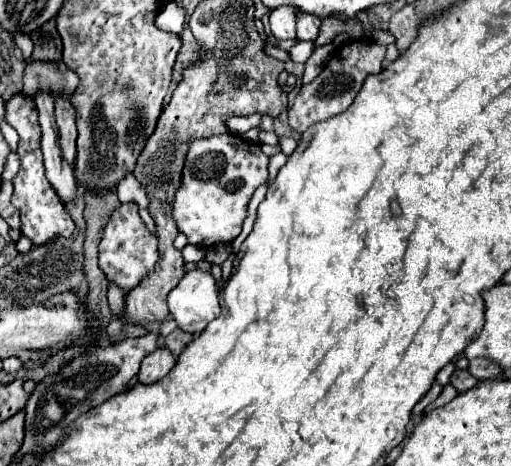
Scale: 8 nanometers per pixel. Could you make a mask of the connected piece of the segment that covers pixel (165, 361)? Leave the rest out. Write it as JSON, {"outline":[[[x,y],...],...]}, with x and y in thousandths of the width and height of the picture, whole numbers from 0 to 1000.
{"outline":[[[311,740],[307,753],[299,753],[295,762],[288,762],[276,779],[276,796],[272,796],[272,818],[276,822],[303,822],[311,818],[315,809],[323,809],[339,783],[342,783],[342,766],[339,758],[323,745],[323,740]]]}

